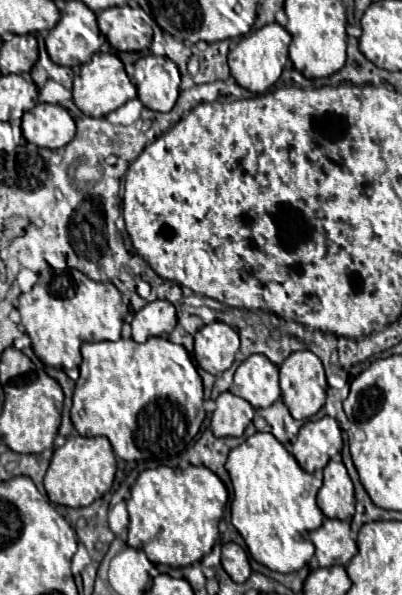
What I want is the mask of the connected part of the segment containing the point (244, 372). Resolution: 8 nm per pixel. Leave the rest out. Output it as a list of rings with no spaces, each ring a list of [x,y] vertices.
[[[248,356],[238,366],[230,392],[248,400],[254,408],[268,408],[280,398],[278,366],[266,356]]]

